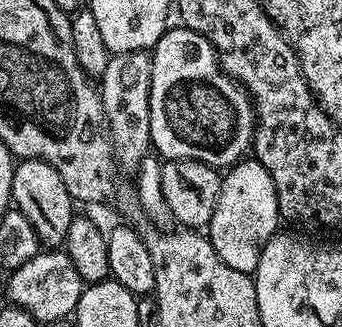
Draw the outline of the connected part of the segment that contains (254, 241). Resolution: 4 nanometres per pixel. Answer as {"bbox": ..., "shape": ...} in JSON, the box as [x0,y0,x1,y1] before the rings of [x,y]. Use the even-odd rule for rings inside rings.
{"bbox":[209,158,281,273],"shape":[[[244,158],[226,169],[219,185],[217,206],[209,225],[209,239],[213,250],[233,270],[254,273],[261,258],[261,250],[276,232],[280,231],[281,217],[277,206],[277,190],[265,166],[254,158]]]}

